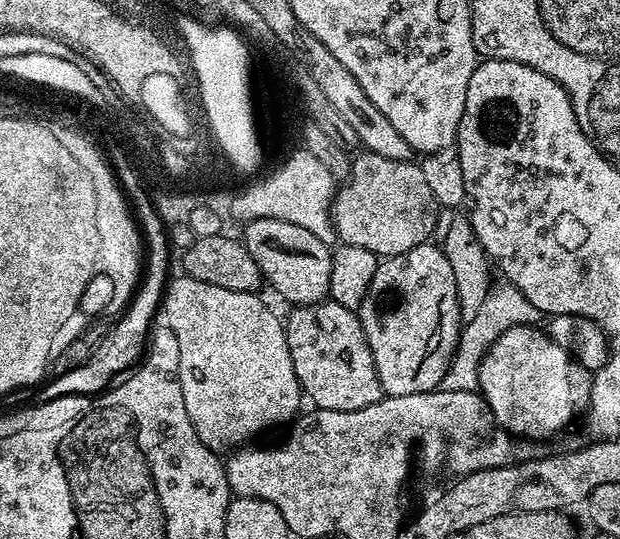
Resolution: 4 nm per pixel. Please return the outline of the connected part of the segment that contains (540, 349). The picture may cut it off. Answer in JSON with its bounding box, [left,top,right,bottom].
[478,324,593,442]

